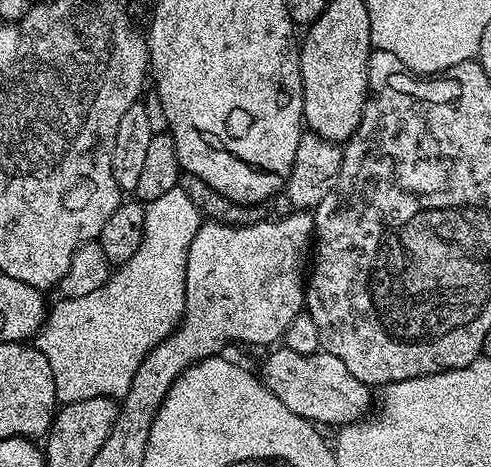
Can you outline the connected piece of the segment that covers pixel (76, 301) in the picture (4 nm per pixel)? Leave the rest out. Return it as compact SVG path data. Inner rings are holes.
M178 185L174 189L170 189L170 193L165 193L163 197L158 197L158 201L147 204L144 208L144 236L142 237L142 245L138 245L138 253L134 253L134 257L130 257L130 261L119 264L109 274L108 280L98 289L94 289L94 293L90 293L86 297L74 297L73 299L61 298L60 308L57 311L49 310L47 312L44 325L40 328L34 339L34 346L37 351L41 351L46 357L46 361L50 361L50 373L54 373L54 389L56 390L57 400L61 404L73 403L74 401L86 401L90 397L106 397L117 401L123 400L124 394L130 389L130 381L134 381L134 373L138 373L138 365L142 365L142 361L150 354L153 349L164 339L167 339L173 331L176 330L178 324L184 317L184 282L186 281L186 261L188 260L188 250L190 249L190 241L194 241L194 237L198 233L202 216L196 208L196 203L183 191L183 186Z

